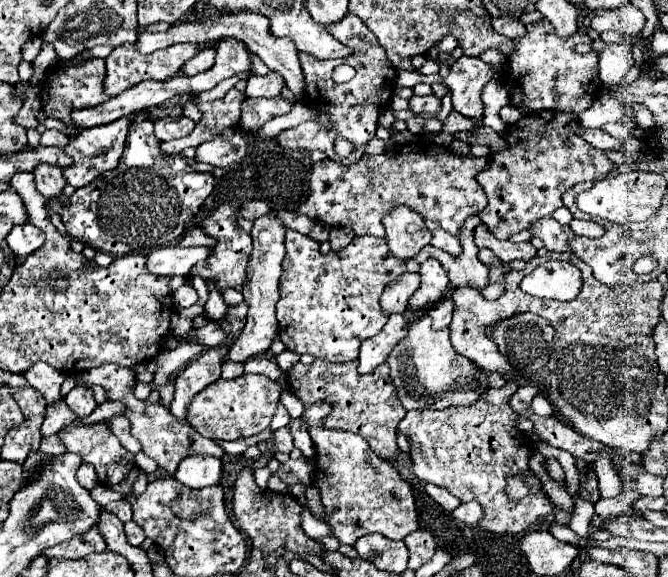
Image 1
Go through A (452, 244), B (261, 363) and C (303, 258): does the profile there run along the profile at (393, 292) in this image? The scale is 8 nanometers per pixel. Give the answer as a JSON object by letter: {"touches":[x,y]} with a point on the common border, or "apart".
{"A":"apart","B":"apart","C":{"touches":[382,292]}}

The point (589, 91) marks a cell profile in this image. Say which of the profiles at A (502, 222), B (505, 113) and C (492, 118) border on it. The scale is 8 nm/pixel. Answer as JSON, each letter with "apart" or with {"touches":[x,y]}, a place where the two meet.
{"A":{"touches":[552,109]},"B":{"touches":[517,107]},"C":{"touches":[507,96]}}

